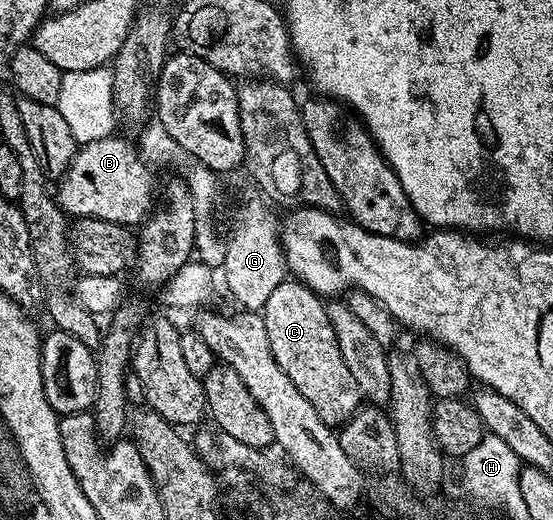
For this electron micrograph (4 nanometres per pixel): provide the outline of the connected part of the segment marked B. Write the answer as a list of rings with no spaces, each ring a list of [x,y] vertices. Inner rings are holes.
[[[109,137],[102,141],[83,144],[72,159],[68,171],[59,180],[60,188],[54,191],[56,202],[68,217],[82,219],[101,219],[111,223],[125,225],[143,224],[153,210],[152,203],[152,175],[148,172],[149,164],[142,158],[141,152],[124,139]]]

